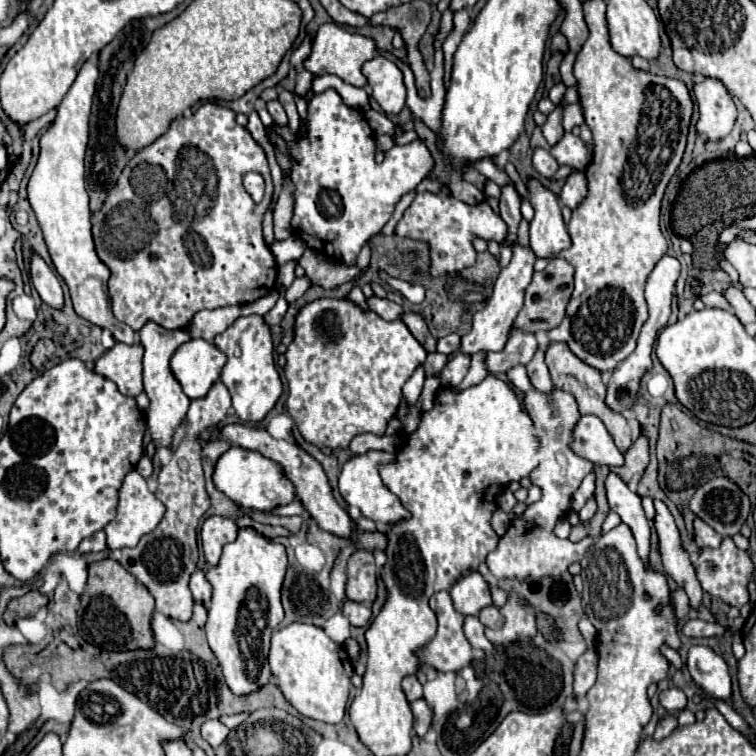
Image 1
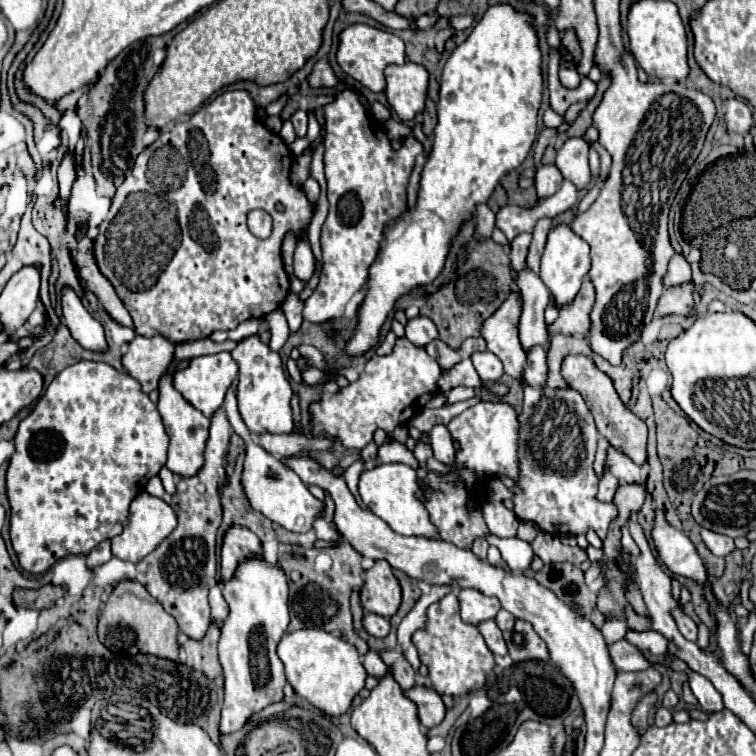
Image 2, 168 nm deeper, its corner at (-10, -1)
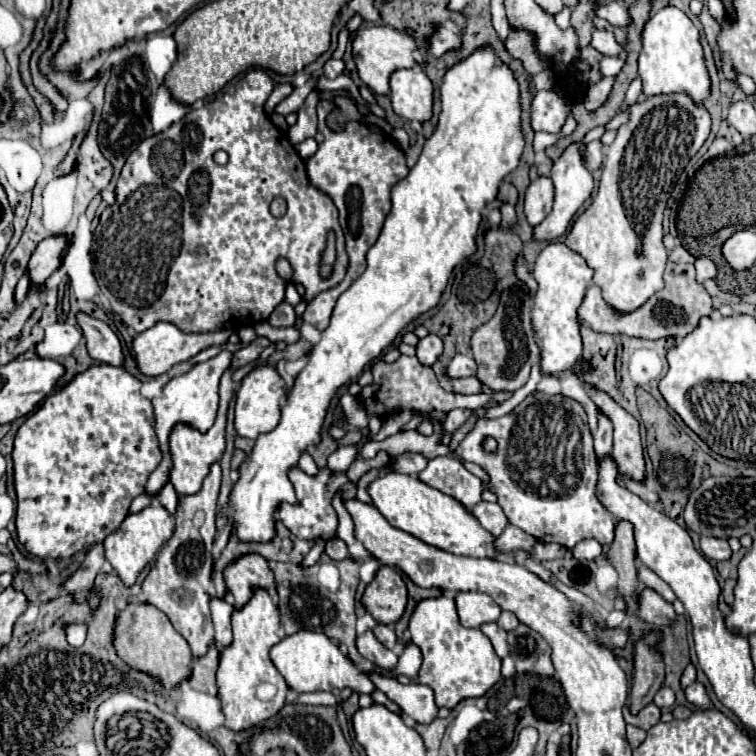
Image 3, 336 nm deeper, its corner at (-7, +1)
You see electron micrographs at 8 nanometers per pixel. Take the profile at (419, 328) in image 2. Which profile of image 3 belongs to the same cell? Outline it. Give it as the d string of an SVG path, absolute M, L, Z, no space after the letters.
M428 334L418 340L416 344L416 356L422 364L432 366L442 354L442 340L436 334Z

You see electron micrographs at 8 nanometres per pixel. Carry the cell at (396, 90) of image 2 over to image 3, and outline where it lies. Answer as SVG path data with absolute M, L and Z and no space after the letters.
M420 66L396 70L390 76L390 100L398 116L406 120L430 120L432 82Z

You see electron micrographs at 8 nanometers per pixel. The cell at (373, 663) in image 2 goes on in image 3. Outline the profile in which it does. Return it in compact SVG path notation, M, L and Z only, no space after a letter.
M370 672L370 680L378 690L382 690L392 702L400 706L402 714L410 716L412 720L420 724L428 724L438 716L438 706L428 686L418 682L400 684L396 678L388 678L378 672Z

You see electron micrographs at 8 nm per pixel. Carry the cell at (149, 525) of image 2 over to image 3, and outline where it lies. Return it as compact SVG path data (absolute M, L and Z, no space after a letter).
M146 506L136 514L128 514L122 526L104 540L106 560L112 564L116 574L122 578L126 586L132 586L138 572L154 558L160 546L172 536L174 532L174 516L164 506Z

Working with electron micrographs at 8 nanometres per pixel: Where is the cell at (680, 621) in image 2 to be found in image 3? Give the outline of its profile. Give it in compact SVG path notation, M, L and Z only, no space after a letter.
M644 588L640 592L640 612L638 616L654 626L672 626L676 620L676 612L670 602L664 602L660 594L656 594L650 588Z

